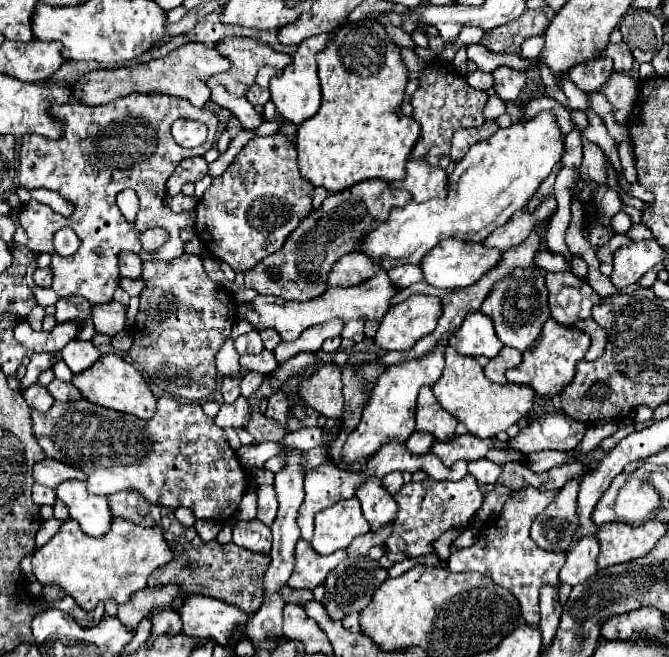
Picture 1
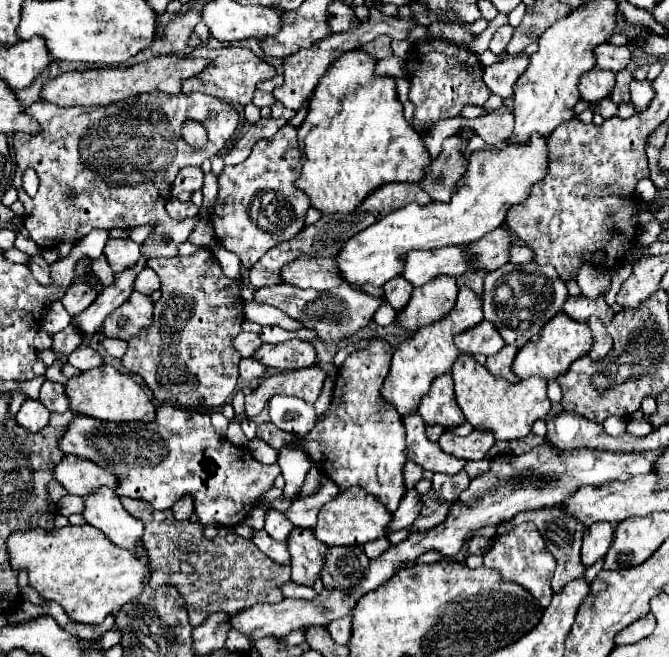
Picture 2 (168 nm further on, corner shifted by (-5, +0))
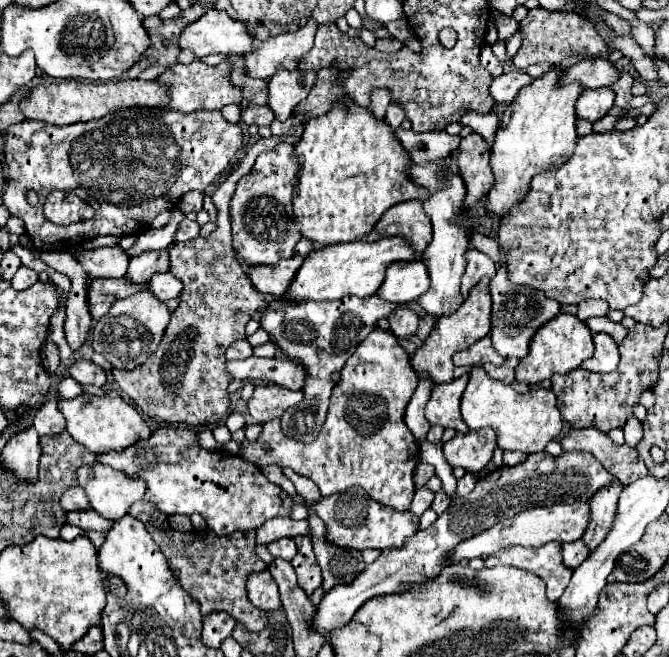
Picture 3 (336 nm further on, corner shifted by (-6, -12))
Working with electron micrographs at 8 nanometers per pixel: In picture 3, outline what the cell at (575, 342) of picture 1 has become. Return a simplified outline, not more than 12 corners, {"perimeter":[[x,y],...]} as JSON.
{"perimeter":[[562,312],[538,330],[516,380],[538,386],[594,352],[588,326]]}

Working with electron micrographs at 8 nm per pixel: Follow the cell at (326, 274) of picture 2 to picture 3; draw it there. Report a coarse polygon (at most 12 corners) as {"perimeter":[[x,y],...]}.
{"perimeter":[[294,254],[270,268],[250,268],[258,292],[284,298],[302,266]]}

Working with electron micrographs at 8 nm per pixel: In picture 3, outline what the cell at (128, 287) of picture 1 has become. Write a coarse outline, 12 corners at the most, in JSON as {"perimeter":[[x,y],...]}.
{"perimeter":[[170,272],[154,274],[148,284],[162,302],[178,298],[182,282]]}

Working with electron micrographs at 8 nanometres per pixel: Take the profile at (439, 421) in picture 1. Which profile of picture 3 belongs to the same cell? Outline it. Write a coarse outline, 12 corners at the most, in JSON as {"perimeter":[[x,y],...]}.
{"perimeter":[[468,374],[432,388],[426,420],[432,426],[468,432],[460,398]]}

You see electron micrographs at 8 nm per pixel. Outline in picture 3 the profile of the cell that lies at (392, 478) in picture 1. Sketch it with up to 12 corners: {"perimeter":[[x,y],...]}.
{"perimeter":[[418,464],[414,486],[422,488],[434,476],[434,468]]}

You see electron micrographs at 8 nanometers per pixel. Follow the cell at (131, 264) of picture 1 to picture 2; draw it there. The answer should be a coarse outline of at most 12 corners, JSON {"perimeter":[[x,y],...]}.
{"perimeter":[[109,238],[103,256],[113,272],[135,266],[141,252],[131,238]]}

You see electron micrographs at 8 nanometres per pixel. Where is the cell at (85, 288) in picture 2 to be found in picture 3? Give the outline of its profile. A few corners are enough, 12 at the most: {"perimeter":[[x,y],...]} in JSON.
{"perimeter":[[92,280],[90,316],[100,320],[116,300],[144,288],[122,280]]}

